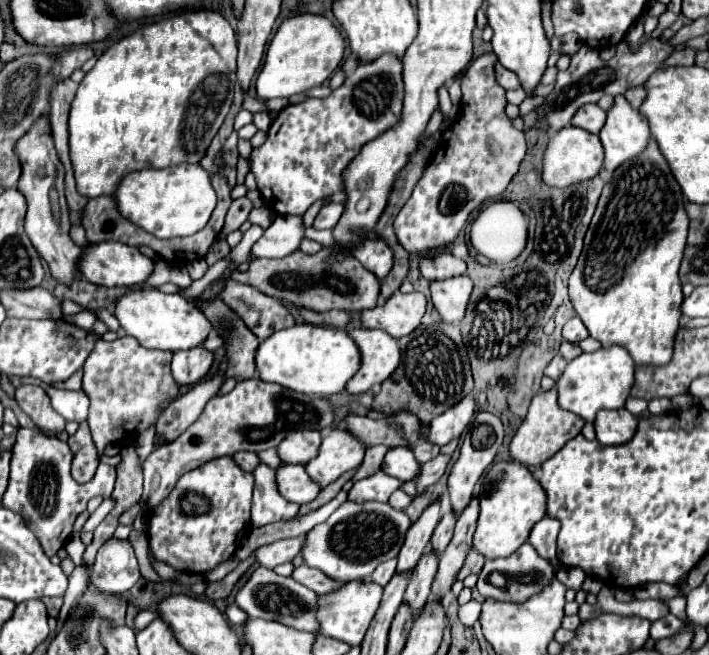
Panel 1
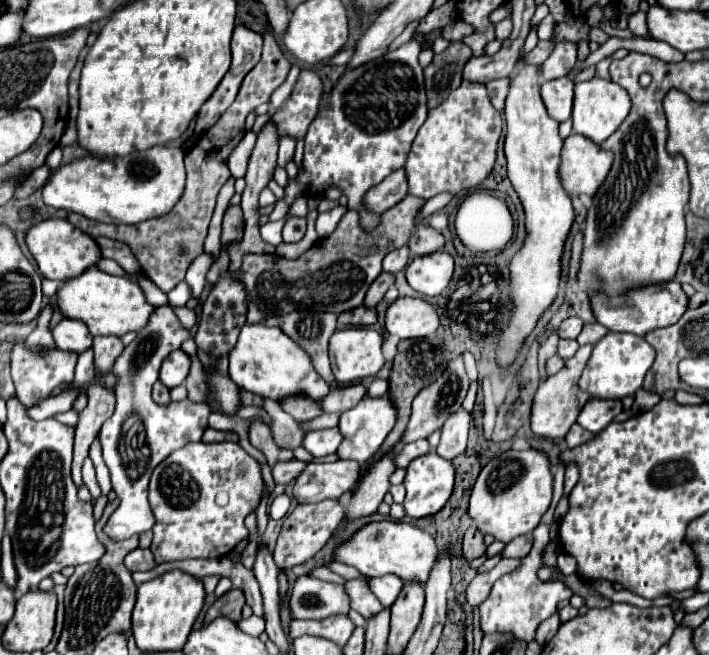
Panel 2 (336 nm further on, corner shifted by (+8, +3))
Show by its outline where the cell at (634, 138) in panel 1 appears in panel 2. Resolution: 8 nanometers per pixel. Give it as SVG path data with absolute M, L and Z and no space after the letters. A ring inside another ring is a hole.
M593 76L587 82L577 82L575 84L575 100L573 100L573 132L587 136L595 144L601 144L605 138L609 138L621 122L627 118L631 108L629 94L625 88L611 80L603 80L599 76Z

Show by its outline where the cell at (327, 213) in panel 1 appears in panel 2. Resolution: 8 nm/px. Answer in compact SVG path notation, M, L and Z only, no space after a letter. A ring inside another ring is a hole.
M401 168L391 176L387 176L387 180L383 180L379 186L371 188L371 192L367 192L365 196L365 204L367 208L371 208L371 212L385 212L393 208L397 202L401 202L405 196L407 196L407 174Z

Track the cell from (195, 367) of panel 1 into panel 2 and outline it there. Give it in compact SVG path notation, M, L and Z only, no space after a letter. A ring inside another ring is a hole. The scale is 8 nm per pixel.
M181 348L179 350L173 350L165 360L163 360L163 366L161 366L161 372L159 372L159 380L165 388L175 388L179 384L185 382L189 374L189 354L185 354Z

